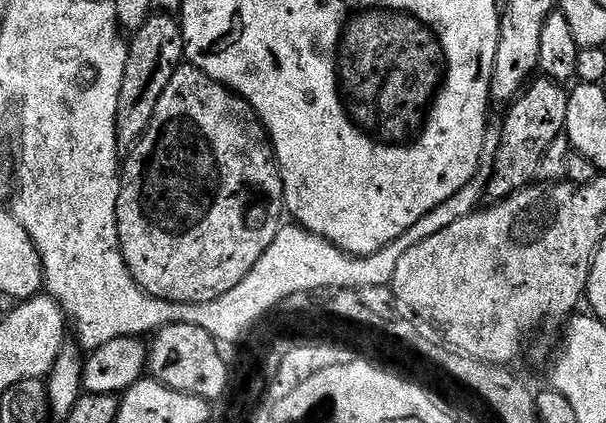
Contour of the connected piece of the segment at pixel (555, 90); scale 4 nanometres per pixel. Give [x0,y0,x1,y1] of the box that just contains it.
[486,75,570,202]

